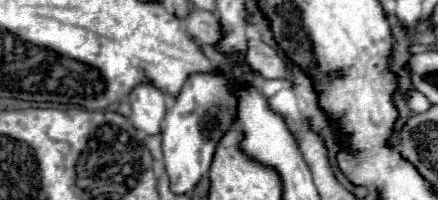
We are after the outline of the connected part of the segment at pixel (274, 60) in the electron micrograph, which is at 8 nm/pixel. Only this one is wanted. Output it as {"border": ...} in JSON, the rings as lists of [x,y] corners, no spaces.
{"border":[[[248,40],[248,50],[244,54],[244,62],[258,70],[264,78],[288,78],[288,68],[274,48],[266,46],[260,40]]]}

